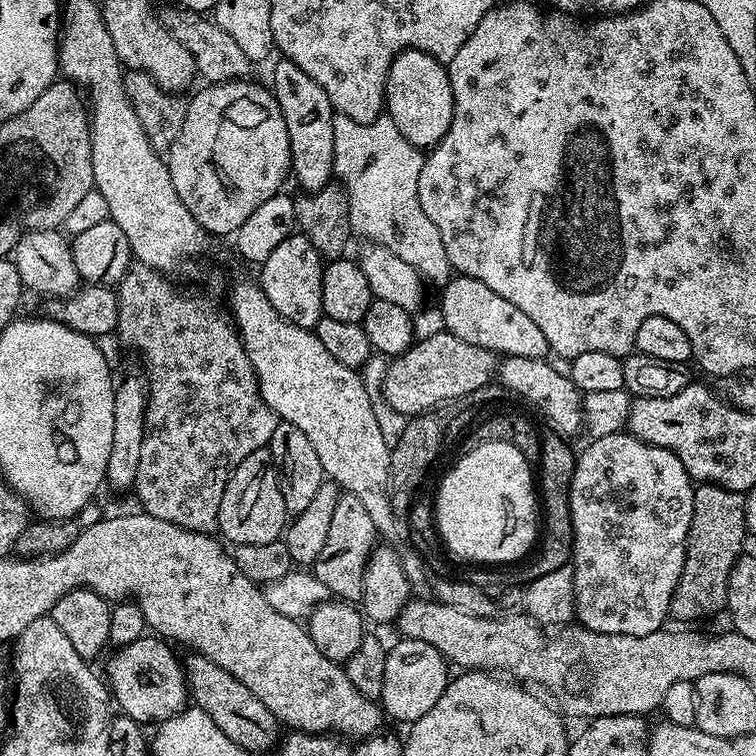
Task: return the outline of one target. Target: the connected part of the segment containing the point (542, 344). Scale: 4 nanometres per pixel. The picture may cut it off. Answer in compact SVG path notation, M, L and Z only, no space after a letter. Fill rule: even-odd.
M459 274L453 275L443 285L444 293L440 296L440 316L443 327L454 338L462 338L462 342L470 342L473 346L485 348L501 357L517 356L518 358L534 358L543 360L549 355L550 349L546 342L546 334L499 294L494 294L490 286L478 282L478 278L470 278Z

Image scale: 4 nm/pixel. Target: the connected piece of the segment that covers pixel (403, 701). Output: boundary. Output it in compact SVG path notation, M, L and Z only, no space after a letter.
M407 638L397 639L393 648L387 649L386 674L382 678L382 694L378 701L385 717L401 720L404 726L411 726L446 690L450 679L449 661L430 642L418 642Z

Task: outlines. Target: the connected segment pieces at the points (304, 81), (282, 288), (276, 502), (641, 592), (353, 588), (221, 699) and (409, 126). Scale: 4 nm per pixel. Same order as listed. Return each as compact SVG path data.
M283 58L277 61L272 68L270 87L282 110L282 118L286 118L286 134L290 134L290 172L305 193L317 192L334 180L334 118L337 113L332 111L326 90L322 90L302 66Z
M294 234L286 238L286 242L270 253L264 264L259 265L258 283L260 288L270 298L270 306L282 314L294 326L315 329L321 316L324 315L322 306L322 274L324 273L325 261L320 252L314 250L314 246L303 234Z
M267 448L254 450L254 454L249 454L242 458L242 462L238 462L234 474L230 474L226 482L216 519L219 535L232 546L258 546L261 542L281 539L284 529L288 527L289 519L290 513L286 510L286 502L280 489L280 473L276 470L272 453Z
M615 432L605 436L595 437L576 457L576 469L572 479L570 490L570 514L574 526L574 538L572 539L572 573L574 574L574 588L576 590L576 614L575 619L592 632L602 634L654 634L665 627L664 619L669 619L668 607L672 601L674 590L678 586L678 578L682 574L682 566L686 558L686 542L690 530L690 518L694 514L694 494L696 489L692 477L686 474L686 466L670 454L670 450L662 450L658 446L650 446L642 442L631 432Z
M341 494L330 521L326 542L322 545L322 551L319 552L314 565L318 582L322 582L322 586L326 586L328 593L335 599L359 601L362 594L364 567L367 566L368 556L377 544L378 533L374 522L370 522L370 514L366 511L366 506L362 506L362 501L358 498Z
M188 654L188 657L183 657L182 663L191 703L210 714L214 726L218 726L218 730L222 730L230 742L242 746L249 754L271 753L282 736L282 725L276 716L270 714L270 710L266 710L266 706L258 702L258 698L254 698L254 694L250 694L250 690L246 690L238 678L234 678L234 674L222 670L222 666L210 662L210 658Z
M417 48L398 53L386 78L384 102L387 116L398 130L402 130L402 138L406 138L406 142L421 150L435 148L446 130L450 130L454 114L454 94L447 67Z

